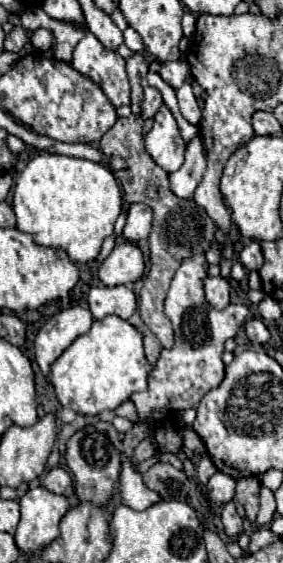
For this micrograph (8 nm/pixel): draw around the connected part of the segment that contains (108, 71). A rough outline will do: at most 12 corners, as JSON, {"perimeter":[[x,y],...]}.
{"perimeter":[[90,31],[72,67],[96,83],[114,107],[130,105],[124,59]]}

